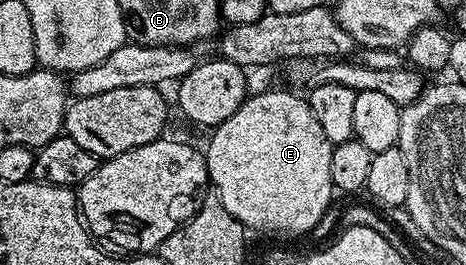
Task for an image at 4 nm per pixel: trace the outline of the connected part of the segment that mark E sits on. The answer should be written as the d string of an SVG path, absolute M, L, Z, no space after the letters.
M293 90L290 91L262 91L259 95L251 94L242 102L240 109L236 109L236 113L232 113L232 117L228 117L228 121L224 121L219 127L213 128L211 135L214 136L211 137L210 144L204 147L213 190L220 197L224 209L228 209L228 213L232 213L232 217L239 219L242 226L247 229L255 227L258 231L310 231L325 217L326 210L330 207L330 198L335 198L336 195L332 181L334 144L328 141L328 137L324 137L324 129L320 129L316 117L312 117L309 102L303 96L301 99L300 96L293 95L293 93L298 94Z

